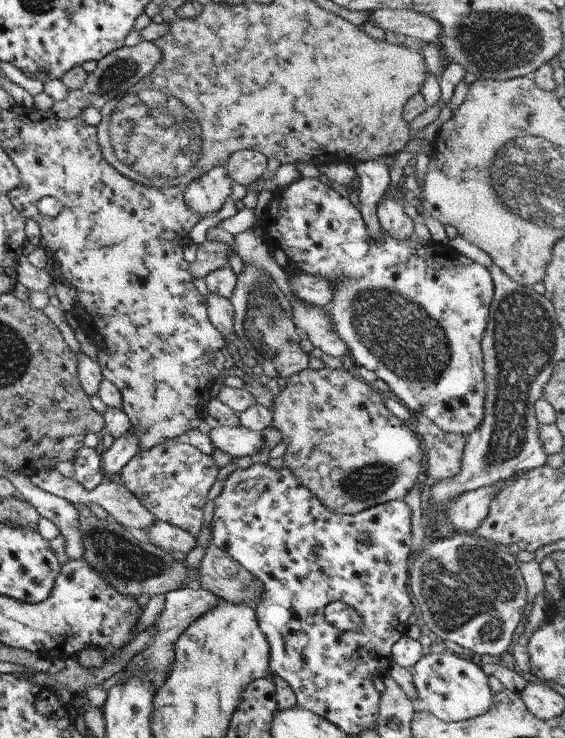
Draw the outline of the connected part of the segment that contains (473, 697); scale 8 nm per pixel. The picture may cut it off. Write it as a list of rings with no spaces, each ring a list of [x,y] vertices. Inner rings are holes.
[[[449,650],[440,654],[423,654],[410,669],[410,674],[419,706],[431,712],[438,720],[456,722],[471,719],[485,713],[492,704],[493,693],[488,688],[487,676],[481,668]]]

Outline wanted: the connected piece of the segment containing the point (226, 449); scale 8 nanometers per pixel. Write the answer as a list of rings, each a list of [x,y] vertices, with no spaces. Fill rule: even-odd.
[[[241,425],[233,428],[219,426],[209,430],[207,434],[213,446],[221,452],[229,454],[233,459],[240,457],[255,458],[263,449],[265,438],[261,433],[249,430]]]

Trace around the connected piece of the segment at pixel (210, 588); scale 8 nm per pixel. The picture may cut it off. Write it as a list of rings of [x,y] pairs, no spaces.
[[[210,543],[196,570],[199,587],[217,599],[244,603],[256,608],[262,592],[261,584],[246,572],[227,552]]]

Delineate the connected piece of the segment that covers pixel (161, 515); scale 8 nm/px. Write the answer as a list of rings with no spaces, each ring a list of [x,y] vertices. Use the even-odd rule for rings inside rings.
[[[167,440],[149,450],[139,451],[119,472],[124,488],[155,520],[182,529],[193,539],[198,538],[203,525],[203,510],[207,493],[218,476],[218,467],[211,455],[201,453],[185,442]]]

